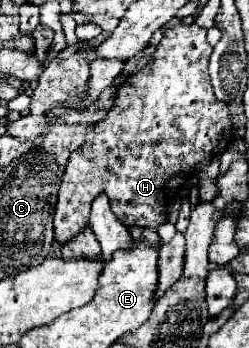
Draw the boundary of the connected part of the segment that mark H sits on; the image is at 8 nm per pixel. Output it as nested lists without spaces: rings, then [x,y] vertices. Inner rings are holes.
[[[178,23],[174,25],[172,29],[168,29],[160,41],[160,45],[156,47],[156,53],[152,57],[152,61],[142,67],[140,71],[136,71],[134,75],[128,77],[126,85],[120,85],[118,91],[116,91],[116,99],[114,99],[114,107],[108,111],[106,119],[102,119],[100,123],[96,123],[90,133],[86,133],[86,141],[84,145],[78,149],[78,153],[74,153],[74,157],[70,157],[68,165],[66,165],[66,173],[62,177],[62,185],[60,185],[60,193],[58,193],[58,205],[56,205],[56,215],[54,215],[54,231],[56,231],[56,247],[62,247],[66,245],[76,233],[80,233],[86,223],[88,223],[88,217],[90,217],[90,203],[100,195],[100,193],[106,193],[108,199],[110,199],[110,207],[112,207],[112,213],[122,221],[126,223],[126,227],[130,225],[140,225],[140,227],[150,227],[150,229],[158,229],[158,225],[162,225],[166,221],[166,207],[168,207],[168,201],[170,197],[176,195],[178,187],[186,181],[186,167],[192,167],[196,161],[202,161],[202,159],[212,159],[212,157],[218,157],[218,153],[226,151],[228,147],[228,141],[232,137],[232,123],[230,123],[230,111],[228,111],[228,105],[226,103],[218,103],[216,97],[214,97],[214,91],[212,91],[212,85],[210,85],[210,75],[208,75],[208,59],[210,59],[210,53],[212,53],[212,47],[208,45],[206,41],[206,29],[204,27],[198,27],[194,23],[186,25],[186,23]]]

